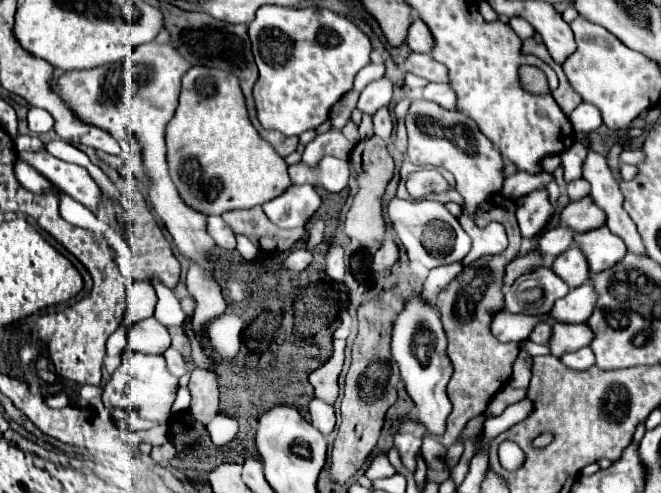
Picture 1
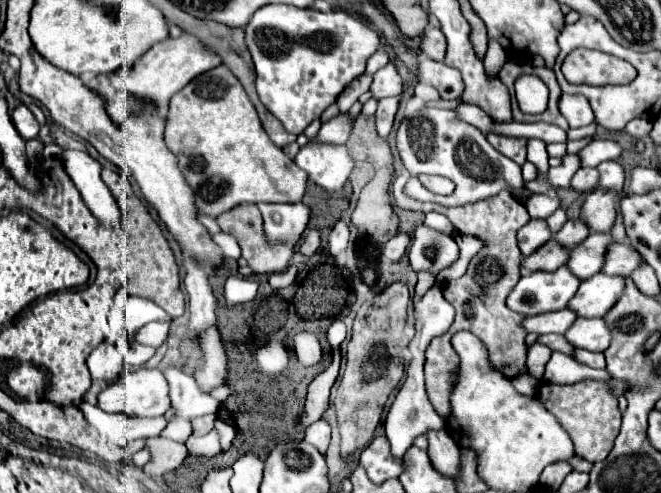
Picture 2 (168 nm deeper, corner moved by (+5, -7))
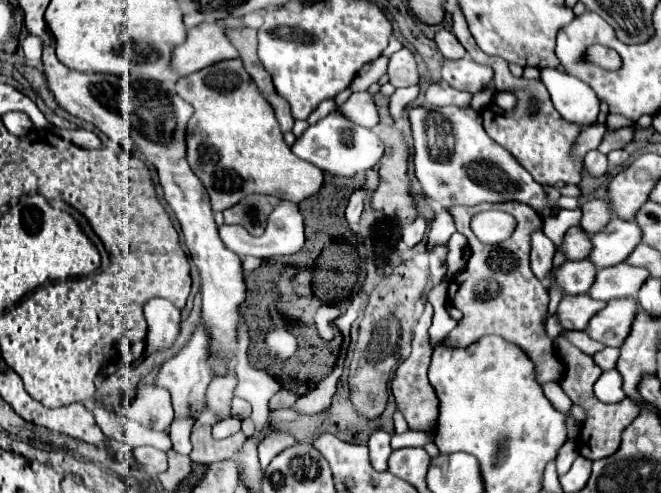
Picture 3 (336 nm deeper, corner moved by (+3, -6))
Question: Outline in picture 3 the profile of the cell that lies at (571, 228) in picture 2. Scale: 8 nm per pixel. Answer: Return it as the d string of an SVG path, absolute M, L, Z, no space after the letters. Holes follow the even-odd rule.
M592 199L592 201L584 203L582 213L584 215L582 215L580 225L588 235L594 235L596 231L604 229L612 217L612 209L610 209L608 199Z

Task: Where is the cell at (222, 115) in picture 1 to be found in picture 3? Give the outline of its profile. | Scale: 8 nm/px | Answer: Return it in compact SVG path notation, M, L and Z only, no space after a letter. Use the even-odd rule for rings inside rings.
M226 59L182 77L176 93L194 107L186 139L188 163L208 189L214 211L224 211L250 193L280 195L300 203L320 191L324 171L290 151L272 105L264 99L240 59Z

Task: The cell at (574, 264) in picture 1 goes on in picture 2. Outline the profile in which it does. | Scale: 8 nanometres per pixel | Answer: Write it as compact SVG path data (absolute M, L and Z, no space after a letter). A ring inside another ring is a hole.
M590 234L582 244L570 250L570 258L566 262L568 270L578 276L578 280L588 280L598 274L606 244L610 244L610 234Z

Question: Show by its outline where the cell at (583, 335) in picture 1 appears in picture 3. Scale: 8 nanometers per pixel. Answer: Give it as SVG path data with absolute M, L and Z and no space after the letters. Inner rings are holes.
M636 297L612 299L606 309L598 311L588 323L588 335L606 343L608 347L620 347L630 333L640 305Z

